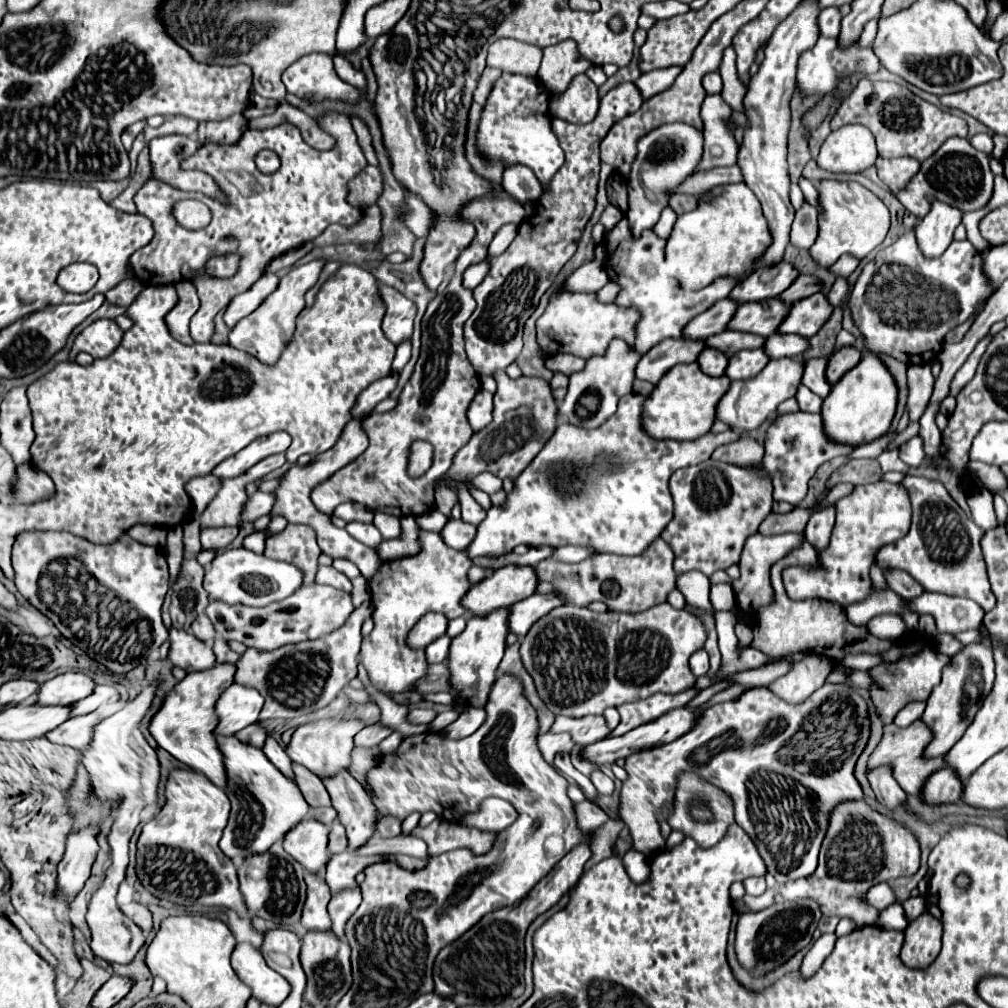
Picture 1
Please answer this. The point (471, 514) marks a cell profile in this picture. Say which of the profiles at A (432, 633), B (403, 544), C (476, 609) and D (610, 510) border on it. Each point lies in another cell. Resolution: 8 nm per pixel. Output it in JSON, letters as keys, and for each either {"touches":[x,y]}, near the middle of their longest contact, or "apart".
{"A":"apart","B":"apart","C":"apart","D":{"touches":[484,518]}}

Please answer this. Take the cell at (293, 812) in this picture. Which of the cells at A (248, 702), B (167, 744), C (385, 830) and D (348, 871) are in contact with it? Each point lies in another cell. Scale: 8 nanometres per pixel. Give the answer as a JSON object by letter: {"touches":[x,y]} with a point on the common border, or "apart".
{"A":{"touches":[224,735]},"B":{"touches":[222,760]},"C":"apart","D":"apart"}

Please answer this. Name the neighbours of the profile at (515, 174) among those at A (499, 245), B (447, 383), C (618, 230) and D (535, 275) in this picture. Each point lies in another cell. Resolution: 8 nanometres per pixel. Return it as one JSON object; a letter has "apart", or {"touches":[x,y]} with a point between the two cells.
{"A":"apart","B":{"touches":[515,200]},"C":"apart","D":{"touches":[539,195]}}

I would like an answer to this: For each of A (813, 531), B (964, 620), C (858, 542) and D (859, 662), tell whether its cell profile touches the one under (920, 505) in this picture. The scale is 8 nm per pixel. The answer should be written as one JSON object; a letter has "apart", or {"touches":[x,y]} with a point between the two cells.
{"A":"apart","B":{"touches":[957,596]},"C":{"touches":[910,521]},"D":"apart"}

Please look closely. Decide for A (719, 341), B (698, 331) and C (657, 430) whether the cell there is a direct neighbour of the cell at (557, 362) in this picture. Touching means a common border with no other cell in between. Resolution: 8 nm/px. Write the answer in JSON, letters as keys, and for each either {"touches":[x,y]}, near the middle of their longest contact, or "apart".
{"A":"apart","B":"apart","C":"apart"}

